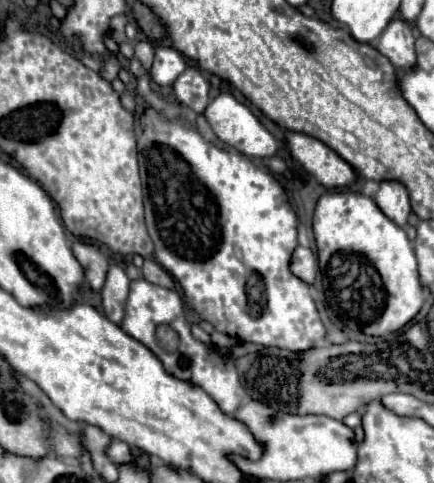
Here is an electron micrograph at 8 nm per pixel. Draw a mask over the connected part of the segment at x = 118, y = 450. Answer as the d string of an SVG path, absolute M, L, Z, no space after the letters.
M113 441L107 449L107 455L119 465L119 463L127 463L127 461L133 461L133 455L131 455L131 447L123 441Z

